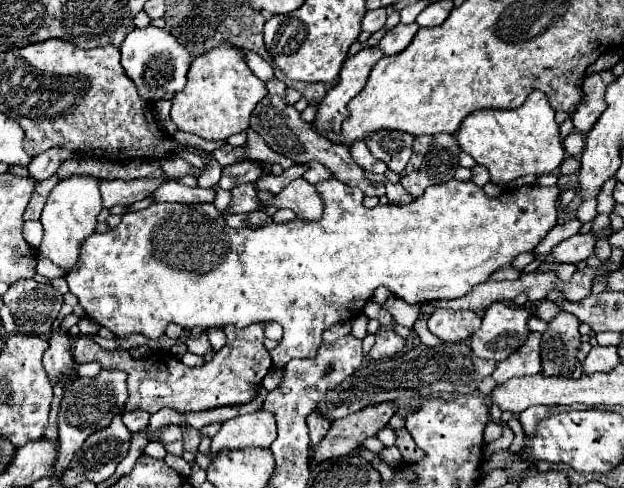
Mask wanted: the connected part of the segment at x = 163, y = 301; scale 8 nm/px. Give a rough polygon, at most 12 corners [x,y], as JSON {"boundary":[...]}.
{"boundary":[[471,180],[317,222],[151,204],[65,276],[117,338],[279,322],[283,368],[375,288],[459,298],[557,224]]}

